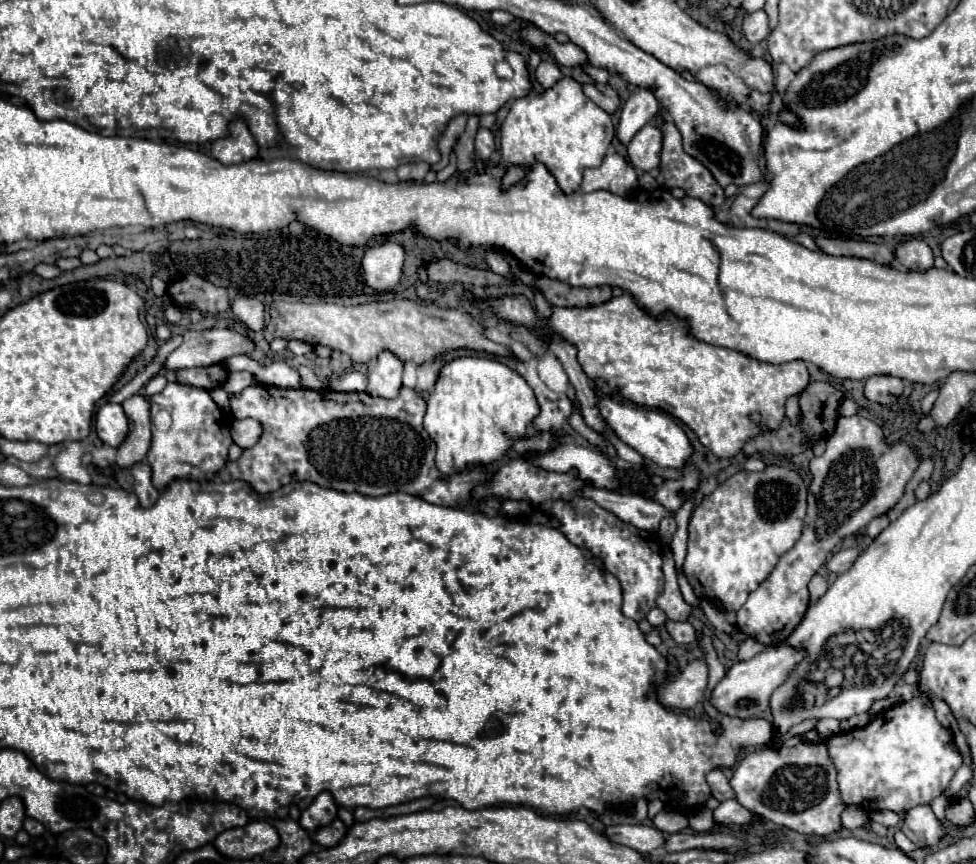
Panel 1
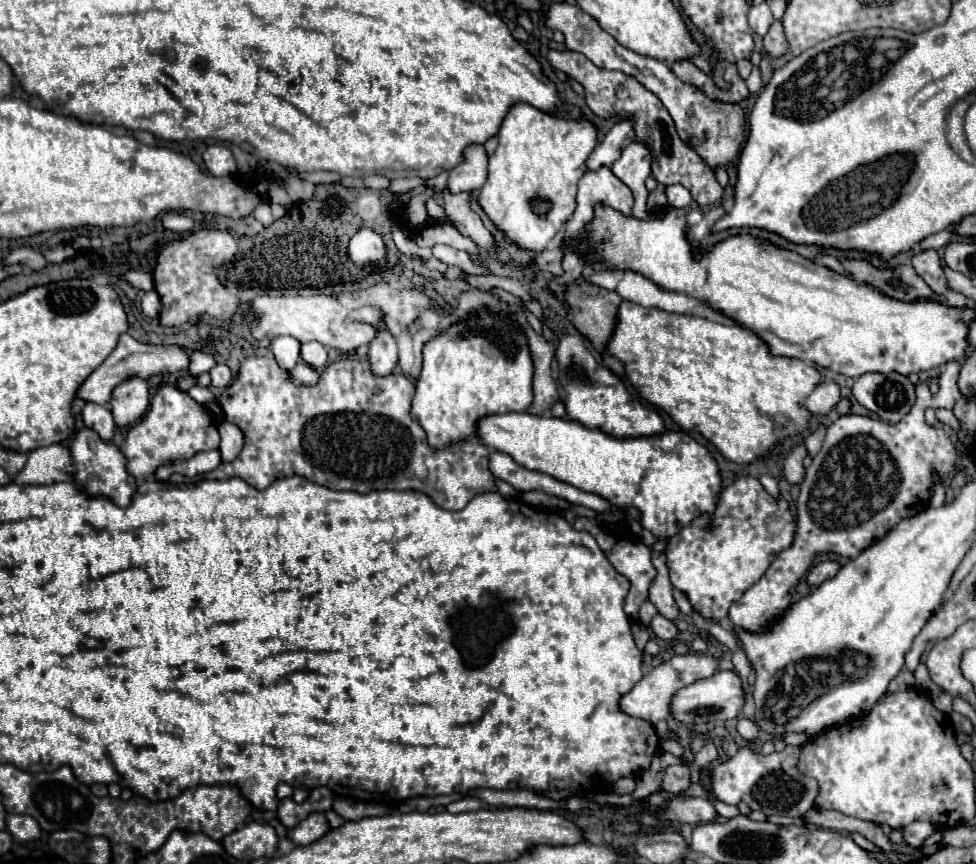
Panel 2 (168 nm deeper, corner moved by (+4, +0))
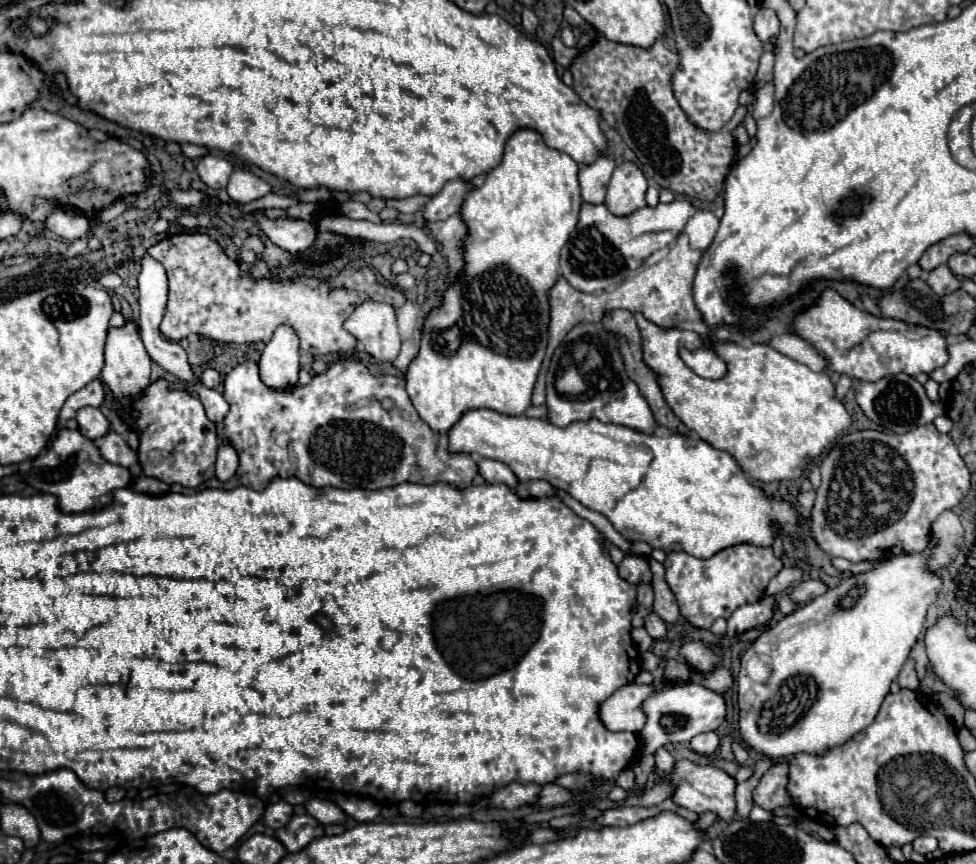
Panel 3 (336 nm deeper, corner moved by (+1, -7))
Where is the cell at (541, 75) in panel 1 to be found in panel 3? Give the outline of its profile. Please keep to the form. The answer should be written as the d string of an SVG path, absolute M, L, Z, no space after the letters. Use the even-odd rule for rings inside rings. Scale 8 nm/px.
M600 37L598 43L578 55L568 69L574 75L574 91L586 105L598 111L608 123L612 123L614 115L618 133L636 153L650 179L664 189L690 195L692 199L716 201L736 155L732 129L746 117L746 105L740 105L732 121L720 131L712 133L698 129L682 111L678 99L674 99L670 79L678 69L678 55L666 49L662 39L650 49L640 49ZM624 93L628 99L622 99Z

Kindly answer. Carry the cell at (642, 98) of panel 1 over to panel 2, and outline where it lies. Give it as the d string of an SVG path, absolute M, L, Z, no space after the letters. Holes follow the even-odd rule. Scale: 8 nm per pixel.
M621 120L617 126L613 126L609 130L609 134L603 138L603 142L599 142L595 146L595 150L591 152L591 156L587 158L587 170L599 170L603 166L611 166L619 156L621 150L633 142L635 134L633 134L633 124L631 120Z

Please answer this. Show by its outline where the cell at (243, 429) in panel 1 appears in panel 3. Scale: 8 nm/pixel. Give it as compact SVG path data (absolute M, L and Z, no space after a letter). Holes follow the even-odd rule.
M220 439L218 459L216 459L216 477L220 481L228 481L230 477L234 477L236 469L238 469L238 453L234 451L228 439Z

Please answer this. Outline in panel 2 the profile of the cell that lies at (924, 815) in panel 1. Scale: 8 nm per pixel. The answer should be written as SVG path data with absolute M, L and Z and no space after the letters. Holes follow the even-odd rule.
M913 822L907 828L903 828L903 838L909 846L919 848L931 834L935 832L935 826L929 822Z

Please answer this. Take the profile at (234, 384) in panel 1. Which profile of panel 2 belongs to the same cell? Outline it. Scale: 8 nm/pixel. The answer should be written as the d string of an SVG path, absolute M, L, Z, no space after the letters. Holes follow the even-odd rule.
M215 364L209 370L209 376L211 376L211 386L219 390L225 390L231 384L231 370L227 364Z

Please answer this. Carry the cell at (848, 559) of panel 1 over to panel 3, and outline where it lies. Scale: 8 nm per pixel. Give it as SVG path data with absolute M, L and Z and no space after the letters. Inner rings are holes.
M808 579L808 581L802 581L802 583L794 589L792 599L802 605L802 603L808 603L808 601L816 599L818 595L826 593L826 589L828 589L828 585L826 585L824 581L820 581L820 579Z

